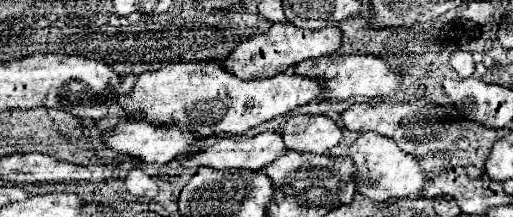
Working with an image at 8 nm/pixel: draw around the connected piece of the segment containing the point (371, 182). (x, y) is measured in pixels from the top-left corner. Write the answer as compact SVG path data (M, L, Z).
M361 133L355 143L349 145L347 157L353 161L355 171L353 179L357 183L357 193L363 193L365 197L373 201L387 201L391 197L405 199L405 197L417 197L421 193L429 179L425 179L417 159L409 153L403 153L391 139L375 133Z

